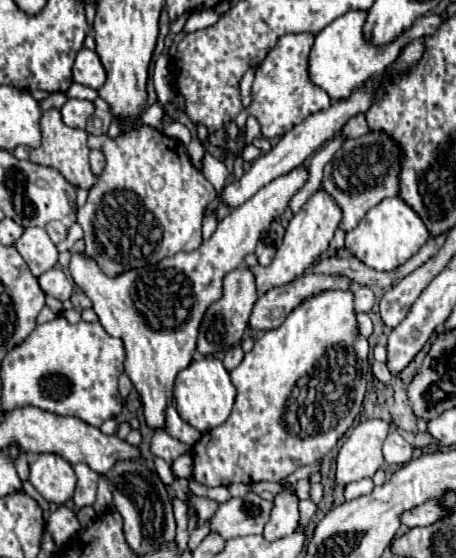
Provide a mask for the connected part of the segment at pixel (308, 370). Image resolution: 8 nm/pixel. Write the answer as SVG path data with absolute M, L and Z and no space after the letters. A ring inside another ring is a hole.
M321 291L297 305L277 329L265 331L255 339L255 347L245 353L239 367L231 371L237 389L235 407L229 419L213 431L201 435L193 445L193 475L207 487L231 483L281 481L303 465L323 459L349 429L361 411L367 391L369 343L359 333L353 291Z

